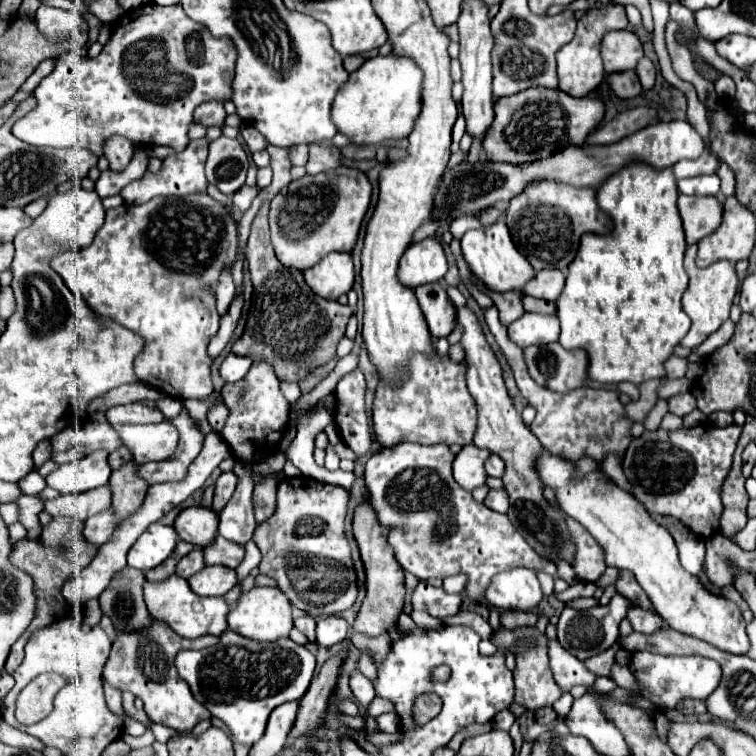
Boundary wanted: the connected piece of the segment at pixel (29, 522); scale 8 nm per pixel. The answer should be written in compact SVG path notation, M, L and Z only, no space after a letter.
M21 495L21 497L15 501L15 505L19 507L19 523L27 529L27 533L29 533L31 537L39 537L39 535L41 535L41 525L39 525L37 515L39 515L41 509L43 509L43 501L41 501L37 495L33 495L33 497Z

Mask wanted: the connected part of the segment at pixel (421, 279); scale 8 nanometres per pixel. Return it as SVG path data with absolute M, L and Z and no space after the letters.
M435 237L413 243L399 261L399 279L415 289L425 283L441 281L447 273L447 257L443 245Z

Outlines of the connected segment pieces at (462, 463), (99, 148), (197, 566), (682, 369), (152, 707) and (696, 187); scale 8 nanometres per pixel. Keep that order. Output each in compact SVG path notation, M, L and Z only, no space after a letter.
M465 445L457 453L453 461L453 477L465 491L473 491L485 483L487 473L483 469L483 463L487 457L489 451L483 451L475 445Z
M147 3L139 11L125 13L109 43L95 59L83 57L79 51L59 55L55 69L33 91L37 109L31 115L19 119L13 133L31 145L45 147L81 147L97 157L103 155L103 145L111 135L123 135L133 145L167 145L175 151L183 151L189 143L189 97L233 97L237 49L229 37L213 37L209 29L189 19L181 5L161 7Z
M195 547L189 555L185 555L185 557L179 561L177 575L183 577L183 579L189 579L191 575L199 573L203 567L205 567L205 555L203 555L203 549L201 549L201 547Z
M671 355L671 359L667 361L667 379L679 379L679 377L685 377L687 367L689 367L689 361L687 361L685 357Z
M153 619L145 629L135 631L117 631L113 641L111 657L107 661L103 681L119 691L129 691L145 703L147 715L161 725L167 725L179 733L191 731L201 719L209 719L209 711L197 703L191 695L189 685L179 679L177 669L173 667L173 651L183 649L203 649L205 645L217 645L219 637L203 635L197 639L185 639L177 635L167 623Z
M715 173L681 179L677 181L677 187L679 193L683 195L711 195L711 197L721 195L721 179Z

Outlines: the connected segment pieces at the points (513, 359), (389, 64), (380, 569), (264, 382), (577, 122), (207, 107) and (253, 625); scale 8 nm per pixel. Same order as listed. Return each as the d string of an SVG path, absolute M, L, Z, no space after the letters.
M495 307L485 311L485 321L515 375L521 395L529 401L529 405L533 405L537 409L537 417L531 423L531 431L537 435L537 439L541 441L541 445L547 451L551 451L553 455L571 459L571 461L577 461L583 455L589 455L589 457L597 459L597 463L601 463L605 459L605 455L609 455L609 453L617 453L617 455L625 453L625 449L631 441L631 435L629 435L631 421L627 419L625 409L619 403L615 391L579 387L569 393L553 393L547 387L539 387L527 371L527 363L523 359L523 349L507 337L507 327L503 327L499 323Z
M389 53L367 59L339 89L331 109L333 123L341 133L351 137L355 145L377 145L383 139L407 137L421 113L421 85L423 71L409 57Z
M369 503L357 507L355 521L353 521L353 533L361 549L361 557L367 571L367 599L355 619L355 625L351 631L365 633L369 637L377 637L383 631L395 629L395 615L399 615L403 607L405 597L405 585L403 585L403 569L399 567L389 543L387 543L387 531L379 527L379 521L375 519L375 511Z
M255 361L241 381L225 384L221 389L221 395L229 409L229 417L219 435L231 447L235 459L247 465L255 465L261 459L275 453L279 449L277 445L283 433L287 431L291 405L281 393L281 383L275 377L273 367L269 363Z
M531 87L515 97L495 101L495 121L483 143L489 161L511 165L525 165L555 155L567 145L583 145L589 131L593 131L605 113L601 99L571 97L559 89Z
M207 101L195 109L195 121L205 127L221 127L225 117L227 113L219 101Z
M253 587L249 593L241 595L227 621L229 629L257 643L275 643L281 637L289 637L293 629L291 603L277 587Z

